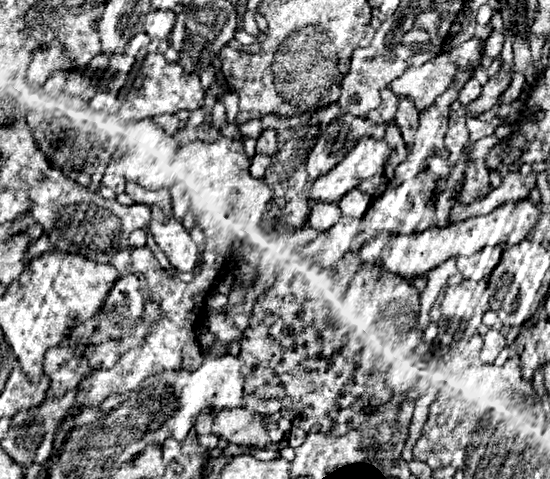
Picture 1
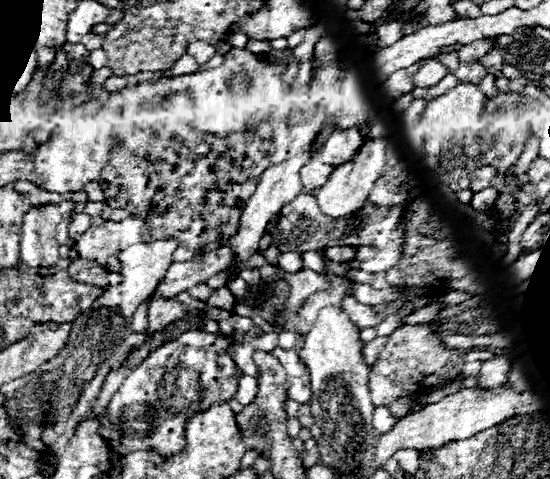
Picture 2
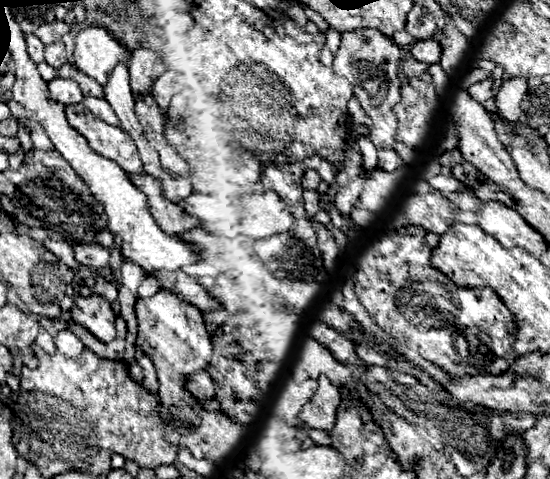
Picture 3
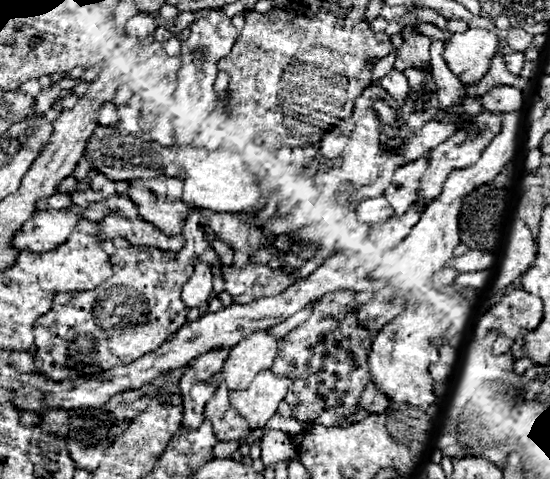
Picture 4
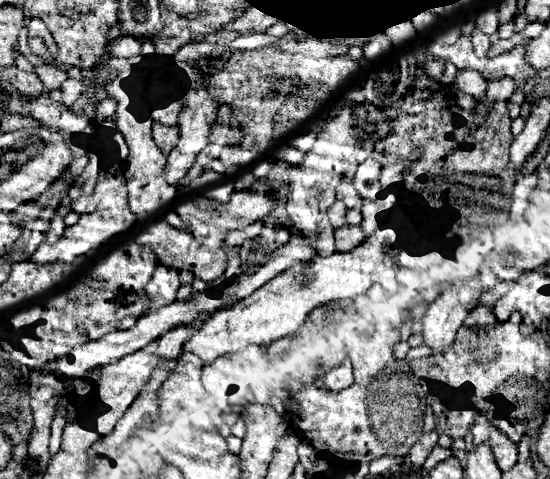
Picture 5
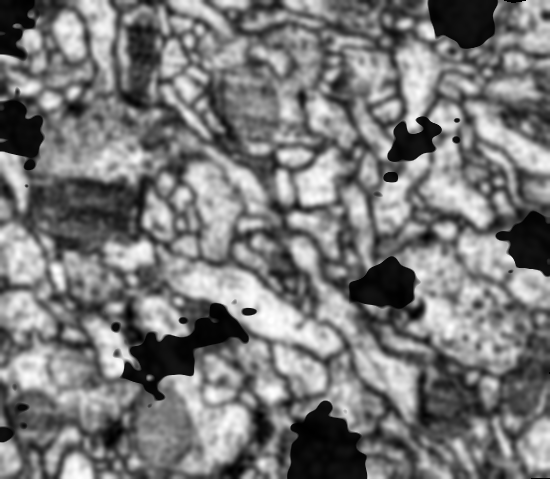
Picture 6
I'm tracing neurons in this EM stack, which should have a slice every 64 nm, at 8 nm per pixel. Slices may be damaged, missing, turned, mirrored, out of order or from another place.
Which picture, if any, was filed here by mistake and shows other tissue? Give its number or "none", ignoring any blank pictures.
none

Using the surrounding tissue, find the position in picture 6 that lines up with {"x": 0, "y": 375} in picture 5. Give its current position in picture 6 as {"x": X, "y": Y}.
{"x": 527, "y": 387}

